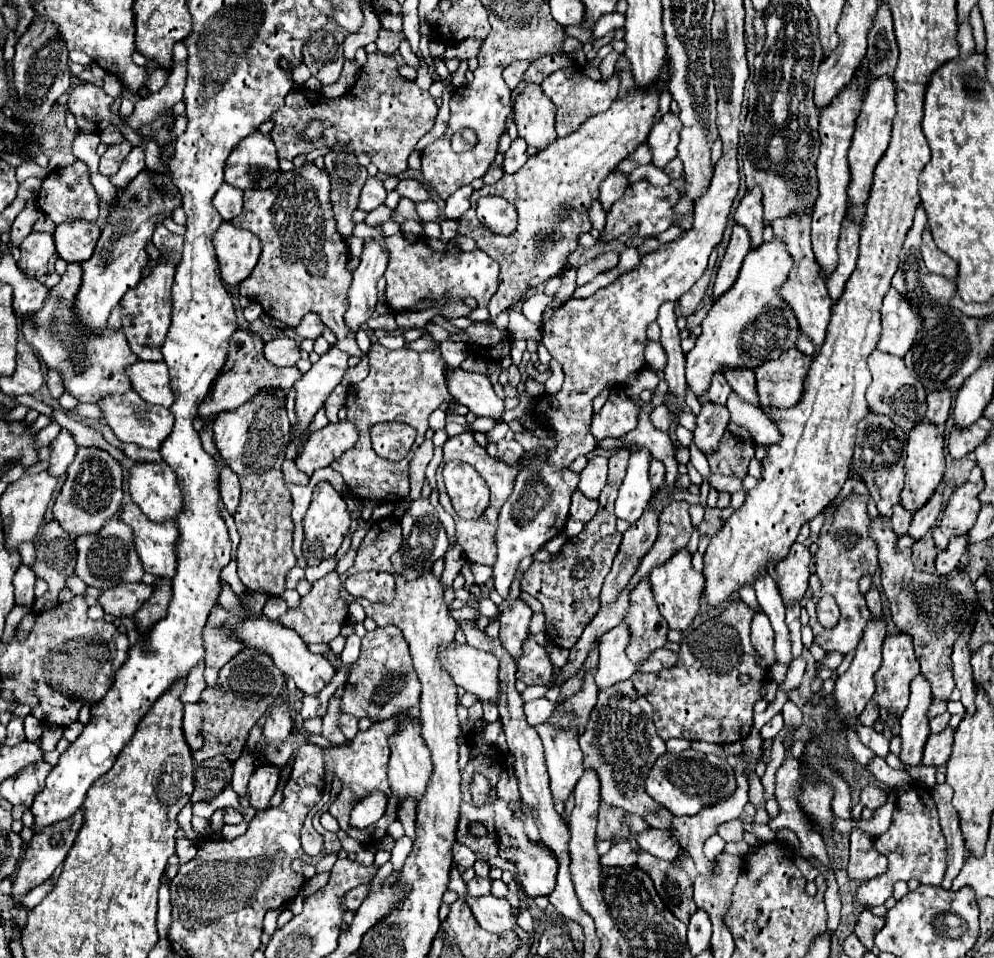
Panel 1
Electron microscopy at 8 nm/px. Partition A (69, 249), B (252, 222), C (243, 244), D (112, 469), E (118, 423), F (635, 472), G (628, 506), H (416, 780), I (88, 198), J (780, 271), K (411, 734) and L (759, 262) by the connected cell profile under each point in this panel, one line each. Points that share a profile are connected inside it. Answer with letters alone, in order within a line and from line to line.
A
B
C
D
E
F G
H K
I
J L

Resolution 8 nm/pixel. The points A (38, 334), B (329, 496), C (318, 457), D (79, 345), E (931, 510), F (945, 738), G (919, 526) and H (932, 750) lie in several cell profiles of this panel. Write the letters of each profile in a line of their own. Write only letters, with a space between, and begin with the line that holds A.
A D
B
C
E G
F H

